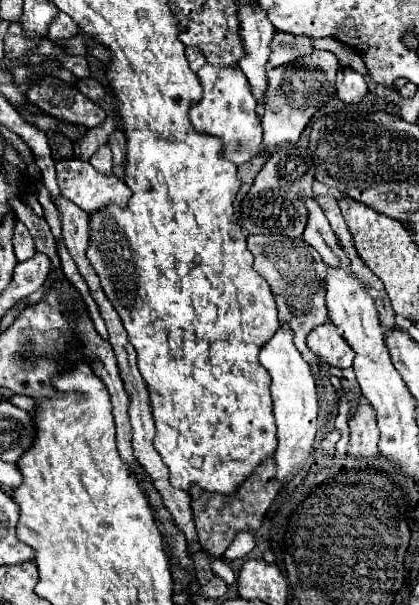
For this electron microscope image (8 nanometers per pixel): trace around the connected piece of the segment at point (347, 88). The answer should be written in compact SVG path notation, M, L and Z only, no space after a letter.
M339 68L337 72L337 96L345 104L359 104L367 94L367 82L365 78L351 70L351 68Z

